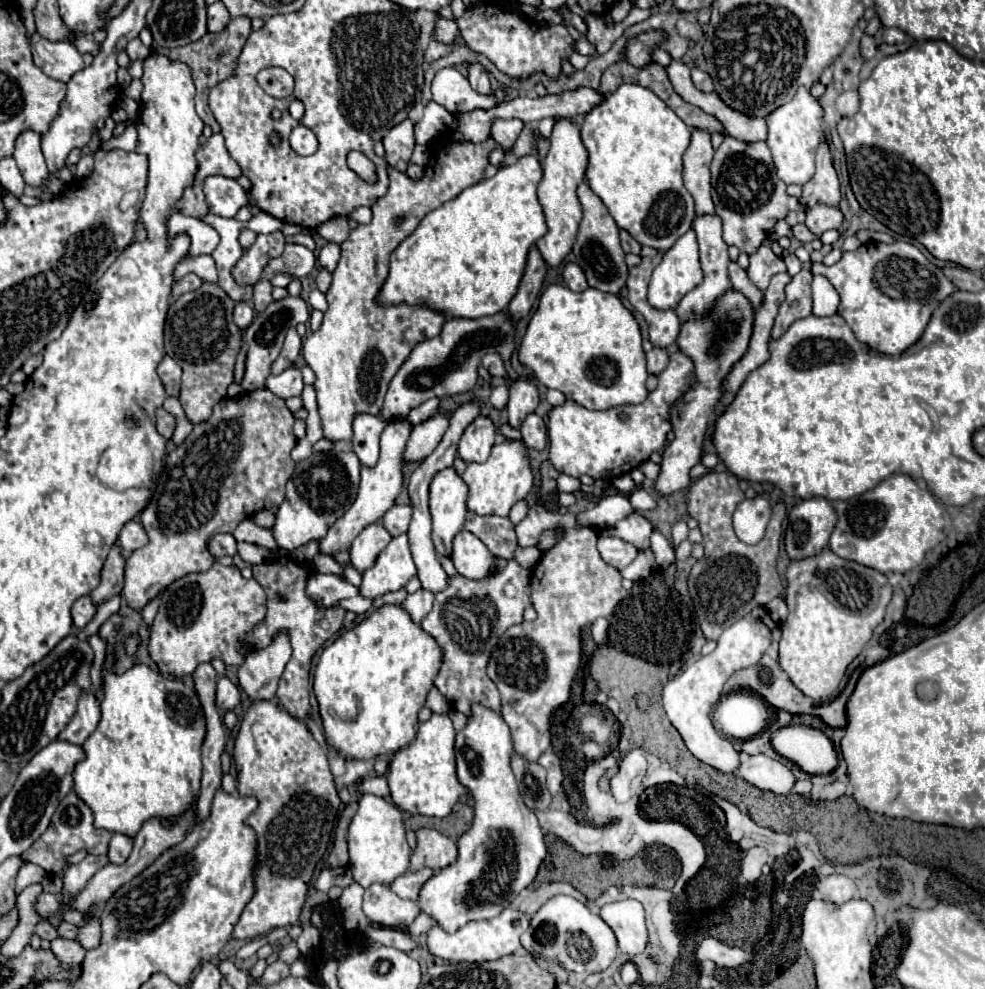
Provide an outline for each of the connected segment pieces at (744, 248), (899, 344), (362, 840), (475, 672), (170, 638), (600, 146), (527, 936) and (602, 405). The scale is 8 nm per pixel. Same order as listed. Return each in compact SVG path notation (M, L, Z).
M727 135L721 143L721 147L715 151L713 163L711 163L711 185L713 185L713 203L715 213L723 221L723 241L727 245L735 245L741 253L755 253L763 245L763 233L773 233L773 225L779 219L785 219L789 211L799 211L799 199L789 197L785 193L785 183L781 179L775 179L775 165L771 159L771 151L765 143L743 143L735 137Z
M896 240L893 245L865 243L857 251L843 253L831 267L812 263L810 271L825 275L833 283L841 295L839 315L861 343L883 355L901 355L911 343L917 343L935 307L955 291L955 285L943 271L914 244L904 240Z
M361 795L359 809L351 819L347 831L347 847L349 847L349 867L353 879L367 889L371 883L391 883L395 877L403 875L409 867L409 845L405 839L403 815L395 803L389 803L377 795Z
M507 561L495 577L485 577L481 581L469 581L461 575L449 577L449 587L435 595L433 609L423 619L421 627L443 651L435 687L441 695L445 695L453 709L469 715L471 703L477 701L493 711L499 711L499 691L485 673L487 661L503 631L523 621L523 609L531 605L529 595L529 571L515 561Z
M215 563L205 573L189 573L177 581L173 581L161 595L161 607L151 627L149 637L149 655L157 663L163 675L185 677L195 671L199 663L209 663L213 657L221 657L225 665L239 667L243 663L243 655L239 653L239 639L249 633L257 623L265 617L265 591L255 579L245 579L235 565L223 567Z
M621 85L585 115L581 139L589 151L585 179L605 203L615 223L647 247L667 251L691 229L693 197L683 185L681 157L691 143L691 129L653 91Z
M567 895L553 897L531 917L531 925L523 933L521 943L529 953L545 957L551 963L559 963L567 971L577 973L605 971L619 951L611 927L599 915L591 913L585 903Z
M549 285L541 299L539 307L533 313L527 333L519 345L519 361L527 367L541 385L561 391L567 399L583 405L585 409L607 411L621 405L637 405L647 397L645 381L645 353L641 349L641 333L635 317L625 309L617 295L607 295L603 291L587 289L573 293L565 285Z

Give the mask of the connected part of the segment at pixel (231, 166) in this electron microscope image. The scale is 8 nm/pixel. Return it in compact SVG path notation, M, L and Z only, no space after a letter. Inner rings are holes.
M213 133L197 151L197 161L199 161L199 171L197 171L197 181L207 179L209 175L223 175L237 179L241 177L241 167L231 159L227 147L223 145L223 135Z

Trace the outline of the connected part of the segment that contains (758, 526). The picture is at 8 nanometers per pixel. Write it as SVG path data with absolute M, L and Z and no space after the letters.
M757 495L737 505L733 515L733 527L743 543L759 543L765 535L765 527L771 517L771 505L765 497Z

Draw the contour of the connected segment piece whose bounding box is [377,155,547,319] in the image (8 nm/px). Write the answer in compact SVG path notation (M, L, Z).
M525 155L515 163L501 167L491 179L479 181L453 201L447 201L443 207L425 215L419 227L391 253L391 271L377 301L383 305L425 303L447 317L465 319L479 319L505 311L523 277L529 249L547 233L545 215L537 199L537 183L541 177L539 157Z

